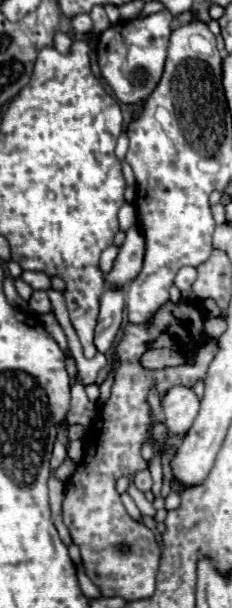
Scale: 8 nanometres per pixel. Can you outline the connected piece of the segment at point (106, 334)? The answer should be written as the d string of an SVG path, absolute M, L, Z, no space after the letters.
M104 289L100 295L100 313L96 323L94 343L98 353L108 353L114 343L114 337L122 325L122 311L124 311L124 295L120 289Z

